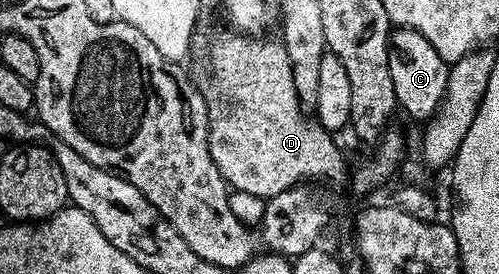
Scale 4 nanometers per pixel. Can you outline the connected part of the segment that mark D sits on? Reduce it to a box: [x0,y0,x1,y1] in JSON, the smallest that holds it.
[206,34,346,198]

